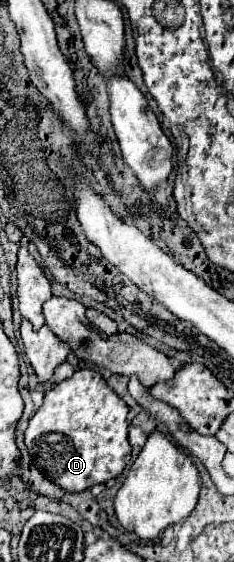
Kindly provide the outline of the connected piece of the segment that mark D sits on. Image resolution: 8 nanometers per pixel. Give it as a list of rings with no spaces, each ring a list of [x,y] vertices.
[[[90,368],[76,370],[70,378],[60,382],[56,388],[48,390],[44,404],[30,418],[28,430],[24,432],[26,448],[32,456],[32,464],[54,484],[66,492],[82,492],[94,484],[106,484],[108,480],[118,478],[126,464],[130,462],[130,444],[128,444],[128,406],[114,390],[108,388],[104,378]]]

